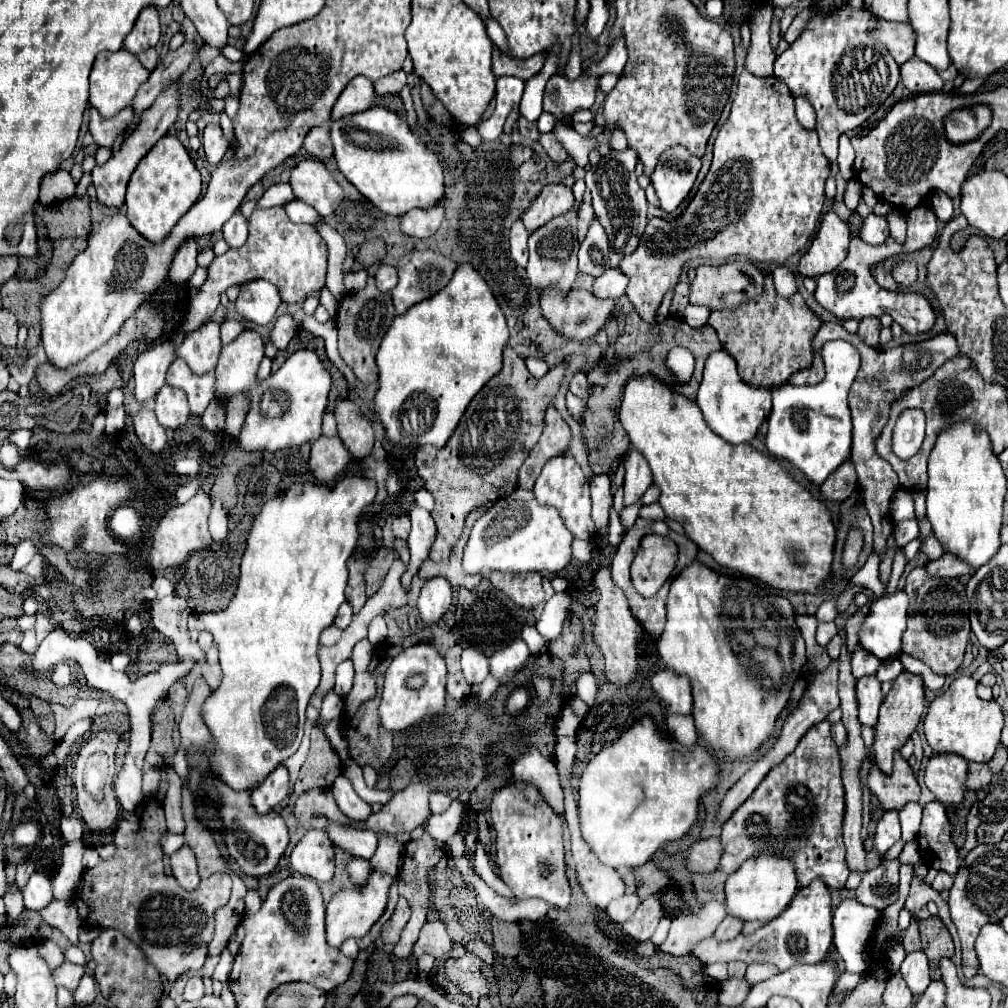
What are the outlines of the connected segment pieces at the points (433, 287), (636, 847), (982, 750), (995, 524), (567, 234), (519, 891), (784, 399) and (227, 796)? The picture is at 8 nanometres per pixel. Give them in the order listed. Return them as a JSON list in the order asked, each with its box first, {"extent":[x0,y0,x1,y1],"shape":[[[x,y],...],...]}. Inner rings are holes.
[{"extent":[391,250,457,314],"shape":[[[413,250],[409,254],[405,254],[399,264],[397,264],[397,272],[399,272],[399,282],[397,286],[391,290],[391,296],[393,296],[393,304],[395,304],[395,310],[397,314],[403,314],[405,310],[409,310],[411,306],[419,304],[421,300],[427,300],[431,296],[435,296],[441,288],[445,288],[445,284],[453,278],[457,270],[457,264],[439,254],[439,252],[433,252],[433,250]]]},{"extent":[579,716,719,866],"shape":[[[643,716],[635,722],[621,738],[603,748],[585,766],[579,780],[579,816],[581,832],[587,844],[595,850],[597,858],[611,866],[643,866],[651,856],[667,842],[681,840],[691,826],[697,822],[701,798],[715,790],[719,784],[719,760],[711,756],[703,746],[693,746],[691,750],[677,740],[667,740],[659,734],[651,716]]]},{"extent":[923,674,1003,762],"shape":[[[963,674],[955,678],[951,686],[929,704],[929,710],[923,720],[923,730],[935,754],[953,752],[963,756],[969,762],[991,760],[1003,730],[1003,710],[995,700],[987,702],[977,698],[975,686],[977,686],[977,680]]]},{"extent":[927,424,1007,568],"shape":[[[949,424],[939,432],[935,448],[929,454],[927,518],[945,552],[967,560],[973,568],[987,564],[999,550],[999,530],[1003,520],[1003,500],[1007,478],[993,454],[985,428],[977,424]]]},{"extent":[527,180,586,292],"shape":[[[577,180],[573,184],[575,204],[571,212],[565,212],[563,216],[557,216],[555,220],[547,222],[543,228],[537,228],[529,236],[529,262],[527,262],[527,278],[533,288],[541,290],[545,286],[559,286],[561,290],[569,292],[573,288],[573,282],[577,278],[577,212],[581,206],[581,200],[586,190],[585,180]]]},{"extent":[491,782,571,908],"shape":[[[513,782],[495,792],[491,800],[491,822],[497,832],[495,860],[501,880],[515,892],[519,900],[541,898],[555,908],[567,908],[571,886],[567,880],[563,818],[543,802],[535,784]]]},{"extent":[765,340,859,484],"shape":[[[845,340],[827,342],[823,350],[831,350],[831,360],[825,360],[825,378],[815,386],[781,386],[773,388],[773,410],[769,414],[769,430],[765,434],[765,446],[771,454],[777,458],[789,460],[793,466],[797,466],[813,484],[823,484],[823,480],[837,470],[851,452],[851,416],[847,406],[847,392],[857,376],[859,370],[859,352]]]},{"extent":[213,782,289,876],"shape":[[[213,782],[213,784],[217,786],[217,790],[221,792],[221,798],[223,798],[221,818],[227,828],[225,840],[227,840],[229,854],[237,860],[237,864],[249,876],[263,876],[263,874],[273,872],[289,842],[289,834],[287,834],[287,826],[285,826],[283,818],[277,812],[259,816],[255,812],[255,808],[251,806],[249,792],[235,792],[229,786],[225,786],[223,782]]]}]

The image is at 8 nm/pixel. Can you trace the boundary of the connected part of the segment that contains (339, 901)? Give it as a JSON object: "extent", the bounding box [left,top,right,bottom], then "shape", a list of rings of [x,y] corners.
{"extent":[327,870,393,948],"shape":[[[371,870],[371,880],[367,880],[363,888],[339,890],[337,894],[333,894],[331,902],[327,904],[327,942],[329,946],[339,948],[347,938],[363,938],[385,912],[391,884],[393,884],[393,878],[389,874]]]}

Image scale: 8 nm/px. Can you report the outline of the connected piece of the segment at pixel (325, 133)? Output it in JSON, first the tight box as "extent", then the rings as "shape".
{"extent":[303,124,333,162],"shape":[[[321,124],[321,126],[313,128],[313,130],[305,136],[303,148],[307,150],[307,154],[319,158],[321,162],[329,160],[331,154],[333,154],[331,138],[329,138],[329,124]]]}

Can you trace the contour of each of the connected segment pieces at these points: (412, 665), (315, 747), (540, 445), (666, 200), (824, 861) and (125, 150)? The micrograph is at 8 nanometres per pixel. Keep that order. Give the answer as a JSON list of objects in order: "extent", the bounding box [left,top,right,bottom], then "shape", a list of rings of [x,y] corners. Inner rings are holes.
[{"extent":[379,642,447,732],"shape":[[[419,642],[397,654],[385,672],[385,686],[379,706],[383,728],[389,732],[405,730],[421,722],[425,716],[437,714],[445,706],[445,680],[447,680],[445,660],[431,644]]]},{"extent":[295,728,341,794],"shape":[[[313,728],[311,732],[311,750],[301,766],[299,778],[295,782],[295,794],[301,794],[311,788],[327,790],[335,782],[335,778],[341,774],[341,760],[337,752],[329,746],[325,740],[323,730]]]},{"extent":[519,404,571,488],"shape":[[[551,404],[545,412],[545,426],[541,440],[535,444],[533,452],[529,452],[527,460],[519,468],[519,488],[533,488],[543,464],[553,456],[565,454],[569,444],[571,444],[571,430]]]},{"extent":[651,148,701,212],"shape":[[[667,148],[659,156],[659,164],[651,174],[651,184],[657,192],[663,212],[673,212],[689,196],[695,178],[701,170],[701,158],[687,152],[687,148]]]},{"extent":[721,720,849,888],"shape":[[[821,720],[807,730],[807,734],[799,740],[797,748],[779,764],[775,766],[765,780],[757,786],[757,790],[731,814],[731,820],[723,824],[721,844],[723,844],[723,858],[721,868],[723,872],[735,872],[747,858],[757,856],[759,852],[777,852],[789,856],[795,864],[795,872],[801,886],[807,886],[813,878],[821,878],[829,888],[843,888],[849,876],[849,868],[845,862],[845,846],[843,846],[843,784],[841,784],[841,766],[835,742],[829,734],[829,720]]]},{"extent":[93,82,181,208],"shape":[[[171,82],[155,100],[155,104],[151,104],[151,108],[147,108],[141,114],[141,120],[137,122],[137,126],[133,128],[133,132],[123,140],[119,152],[115,152],[105,164],[95,166],[93,168],[93,184],[97,190],[97,200],[105,206],[105,208],[121,208],[125,204],[125,188],[127,182],[133,174],[133,170],[137,168],[139,160],[151,150],[151,146],[167,134],[167,130],[175,124],[177,114],[179,114],[179,106],[181,106],[181,94],[179,94],[179,82]]]}]

